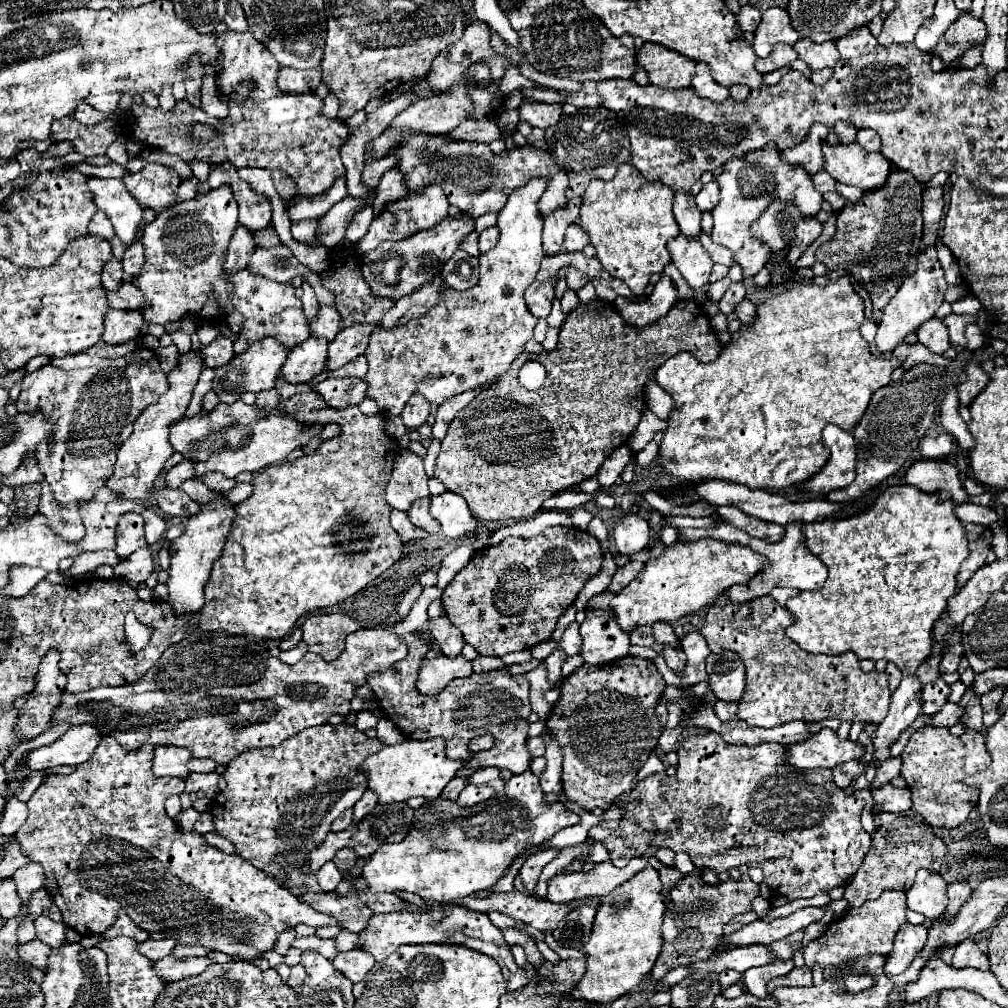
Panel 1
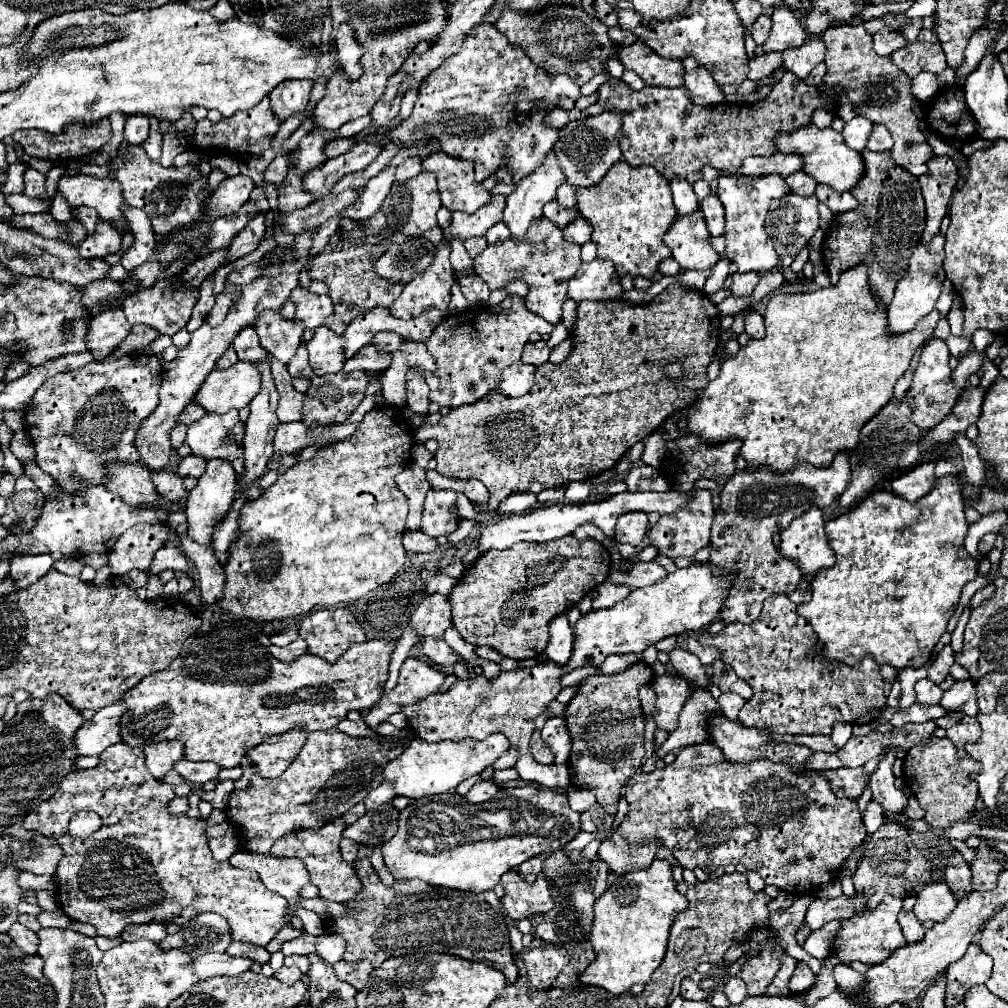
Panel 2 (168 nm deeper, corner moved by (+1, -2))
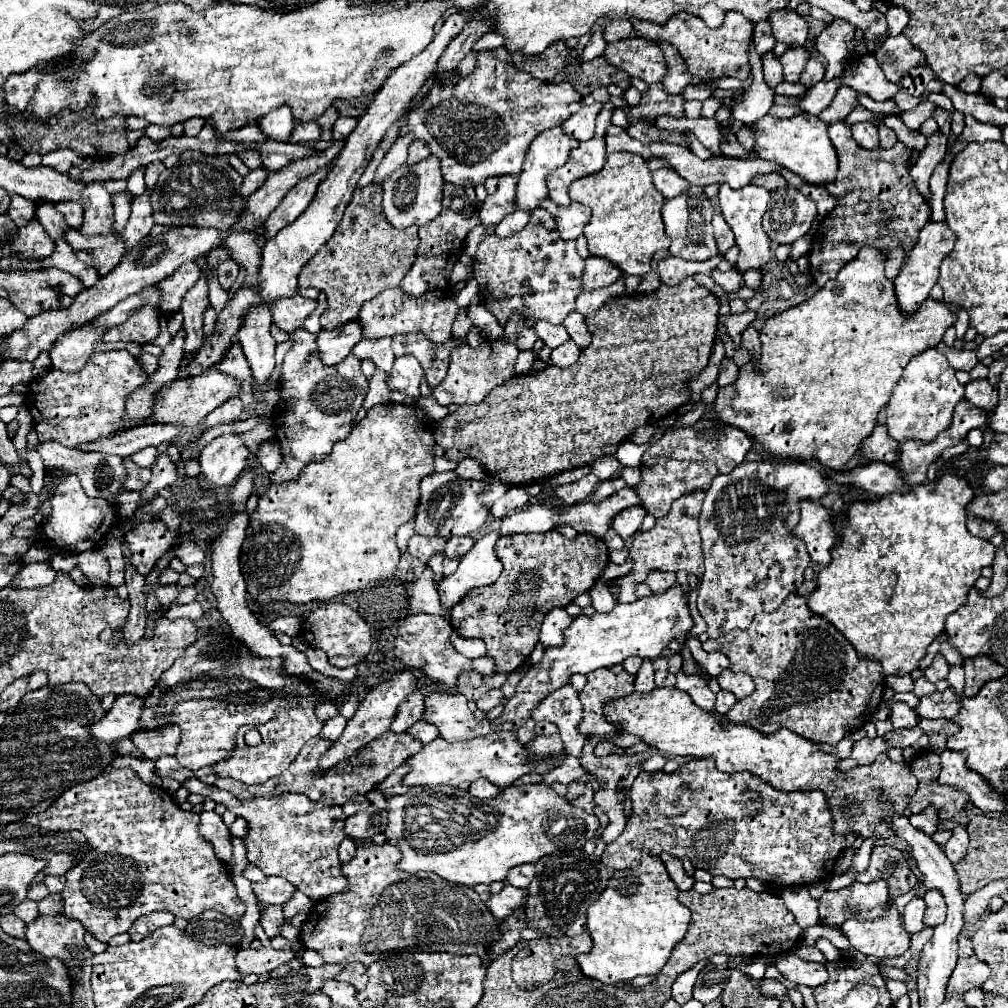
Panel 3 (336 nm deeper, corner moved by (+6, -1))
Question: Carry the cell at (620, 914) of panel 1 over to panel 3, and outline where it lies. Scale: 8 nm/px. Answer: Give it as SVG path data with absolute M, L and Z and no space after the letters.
M643 853L637 869L615 871L601 897L589 905L587 929L593 937L593 949L577 955L581 971L601 983L657 975L677 943L683 941L691 921L691 911L679 903L677 895L677 885L671 881L663 861L655 855Z

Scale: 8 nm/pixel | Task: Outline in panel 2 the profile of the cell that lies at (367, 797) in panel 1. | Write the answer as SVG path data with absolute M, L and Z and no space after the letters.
M382 782L378 788L374 788L374 790L364 798L364 806L366 806L366 810L372 810L372 808L376 808L376 806L380 806L380 804L390 802L392 798L394 798L394 788L390 788L390 784Z

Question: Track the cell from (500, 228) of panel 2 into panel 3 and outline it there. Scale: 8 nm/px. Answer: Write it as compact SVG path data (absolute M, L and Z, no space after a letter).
M515 211L511 215L507 215L495 229L495 235L499 237L509 237L509 235L515 235L517 231L521 231L527 223L529 223L529 211Z

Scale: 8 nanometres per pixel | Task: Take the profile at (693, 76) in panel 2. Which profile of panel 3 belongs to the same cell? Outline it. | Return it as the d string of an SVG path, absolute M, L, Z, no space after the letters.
M659 43L659 47L661 47L661 51L665 55L665 61L667 61L667 73L665 73L663 81L661 81L663 89L667 93L671 93L671 95L679 95L689 85L691 75L687 71L687 67L685 67L679 51L673 45Z

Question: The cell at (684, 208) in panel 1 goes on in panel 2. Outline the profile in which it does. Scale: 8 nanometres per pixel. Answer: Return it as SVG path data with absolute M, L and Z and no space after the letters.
M672 180L670 190L674 196L674 206L680 216L690 216L698 210L698 198L692 190L692 184L686 180Z

